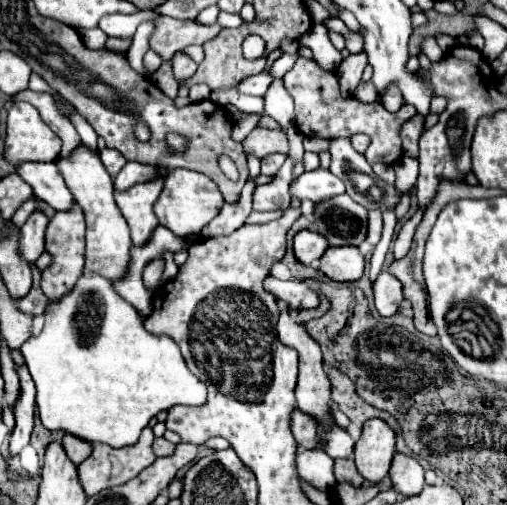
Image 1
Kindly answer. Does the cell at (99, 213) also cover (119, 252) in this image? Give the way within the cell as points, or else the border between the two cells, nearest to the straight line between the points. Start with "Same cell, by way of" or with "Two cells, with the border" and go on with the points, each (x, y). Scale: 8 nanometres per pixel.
Same cell, by way of (108, 232)

